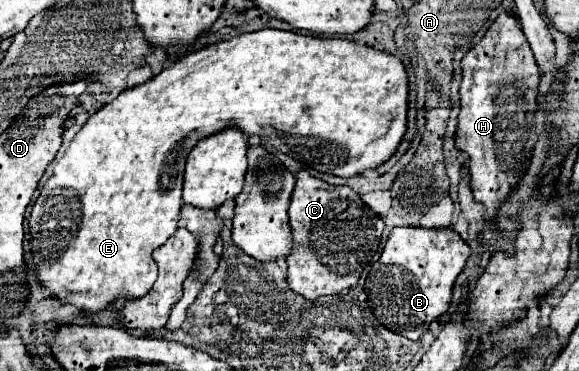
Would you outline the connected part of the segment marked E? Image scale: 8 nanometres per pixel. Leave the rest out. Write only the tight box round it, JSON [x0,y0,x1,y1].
[28,30,408,314]

